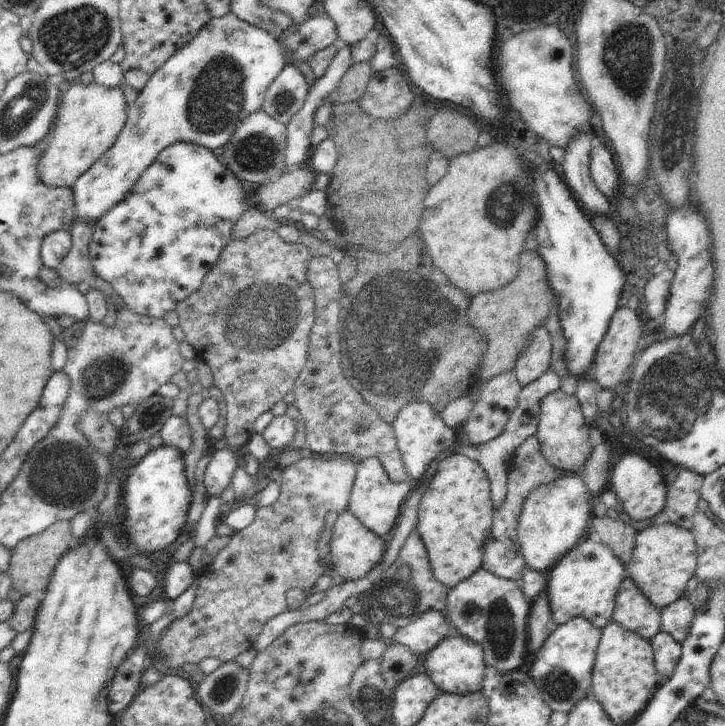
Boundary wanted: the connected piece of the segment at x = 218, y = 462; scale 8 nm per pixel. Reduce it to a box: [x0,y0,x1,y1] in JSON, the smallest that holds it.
[203,445,238,497]

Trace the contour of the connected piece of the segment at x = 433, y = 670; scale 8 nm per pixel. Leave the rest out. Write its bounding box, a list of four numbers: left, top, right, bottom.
[423,634,487,696]

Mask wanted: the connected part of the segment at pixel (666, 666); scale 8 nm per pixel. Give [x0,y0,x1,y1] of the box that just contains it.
[651,630,681,683]

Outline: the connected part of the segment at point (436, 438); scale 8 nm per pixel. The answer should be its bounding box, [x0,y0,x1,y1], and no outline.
[391,400,459,484]

